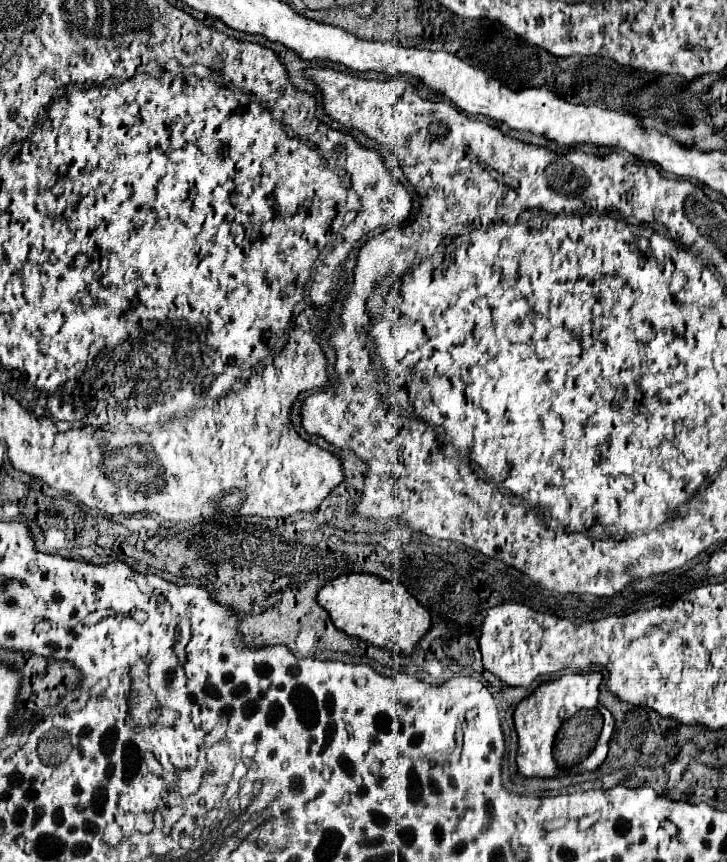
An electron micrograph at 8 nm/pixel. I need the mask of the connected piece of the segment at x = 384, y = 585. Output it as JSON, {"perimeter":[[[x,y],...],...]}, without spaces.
{"perimeter":[[[372,574],[340,576],[330,580],[318,594],[320,606],[324,606],[338,630],[372,646],[386,648],[392,654],[412,656],[416,644],[432,628],[430,612],[404,588],[404,584],[380,580]]]}

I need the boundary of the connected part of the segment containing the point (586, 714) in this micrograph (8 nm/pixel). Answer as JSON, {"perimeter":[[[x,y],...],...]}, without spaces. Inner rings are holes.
{"perimeter":[[[600,672],[564,674],[562,678],[540,684],[532,696],[518,704],[514,710],[514,726],[518,732],[518,774],[528,778],[572,776],[594,772],[606,760],[614,720],[612,714],[598,702],[600,682]],[[560,710],[564,710],[564,718],[560,718]]]}

